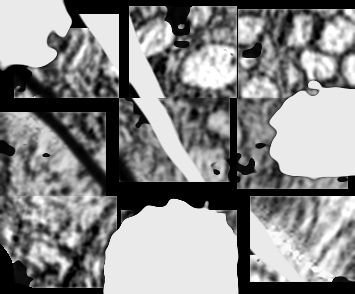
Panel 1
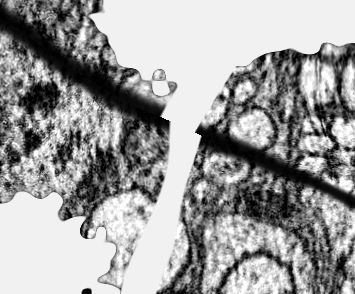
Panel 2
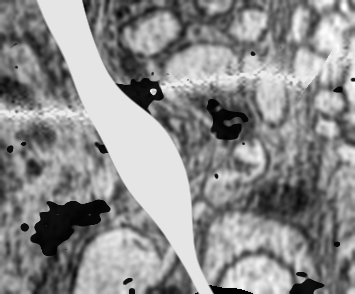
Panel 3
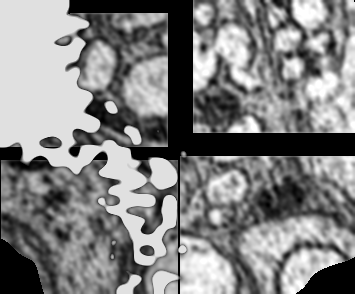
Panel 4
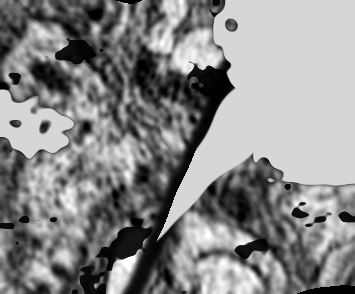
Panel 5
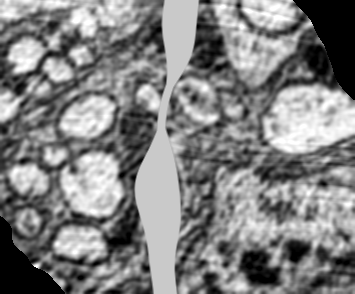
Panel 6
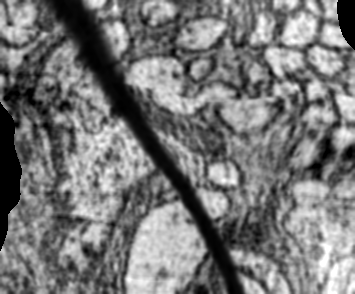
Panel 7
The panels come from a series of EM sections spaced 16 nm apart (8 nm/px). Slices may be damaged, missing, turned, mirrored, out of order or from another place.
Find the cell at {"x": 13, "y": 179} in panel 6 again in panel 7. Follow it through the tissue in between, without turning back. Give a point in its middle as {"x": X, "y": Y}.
{"x": 201, "y": 34}

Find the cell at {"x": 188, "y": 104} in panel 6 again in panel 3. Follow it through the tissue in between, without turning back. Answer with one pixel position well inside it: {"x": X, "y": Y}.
{"x": 226, "y": 189}

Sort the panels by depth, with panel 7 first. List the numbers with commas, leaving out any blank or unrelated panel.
7, 5, 1, 4, 3, 2, 6

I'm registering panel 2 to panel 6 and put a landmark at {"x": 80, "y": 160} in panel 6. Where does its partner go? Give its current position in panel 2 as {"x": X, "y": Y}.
{"x": 222, "y": 106}

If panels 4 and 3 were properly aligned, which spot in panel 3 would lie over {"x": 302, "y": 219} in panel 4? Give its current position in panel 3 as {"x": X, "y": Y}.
{"x": 284, "y": 228}

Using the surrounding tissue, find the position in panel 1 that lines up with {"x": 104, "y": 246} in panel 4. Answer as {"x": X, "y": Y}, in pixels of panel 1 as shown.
{"x": 88, "y": 191}

